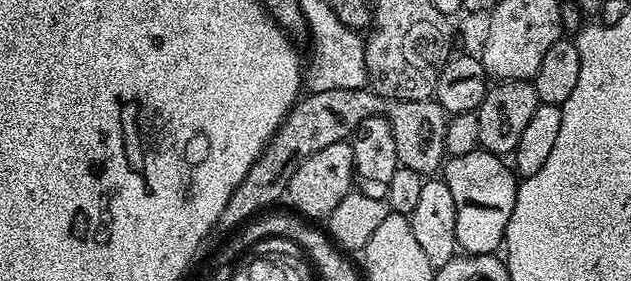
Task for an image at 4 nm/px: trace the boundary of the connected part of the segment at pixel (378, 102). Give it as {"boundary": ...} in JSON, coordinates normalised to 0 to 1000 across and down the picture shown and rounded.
{"boundary":[[[574,310],[567,317],[529,317],[515,327],[487,331],[480,338],[471,370],[461,384],[458,406],[448,427],[441,456],[437,480],[426,502],[420,534],[410,562],[393,605],[393,619],[387,626],[387,641],[380,648],[380,662],[368,683],[366,705],[361,712],[355,751],[345,772],[338,829],[341,836],[357,836],[377,808],[382,808],[390,786],[395,786],[403,765],[431,722],[442,701],[452,694],[453,665],[460,648],[461,619],[494,548],[510,534],[517,520],[523,520],[528,505],[547,498],[550,502],[567,456],[571,434],[578,420],[607,413],[621,448],[623,484],[628,498],[628,548],[632,587],[643,609],[662,612],[670,626],[683,623],[693,594],[699,594],[705,566],[707,523],[704,520],[704,477],[707,473],[707,434],[710,406],[702,381],[686,352],[680,356],[653,356],[653,352],[618,352],[609,349],[593,317]]]}

